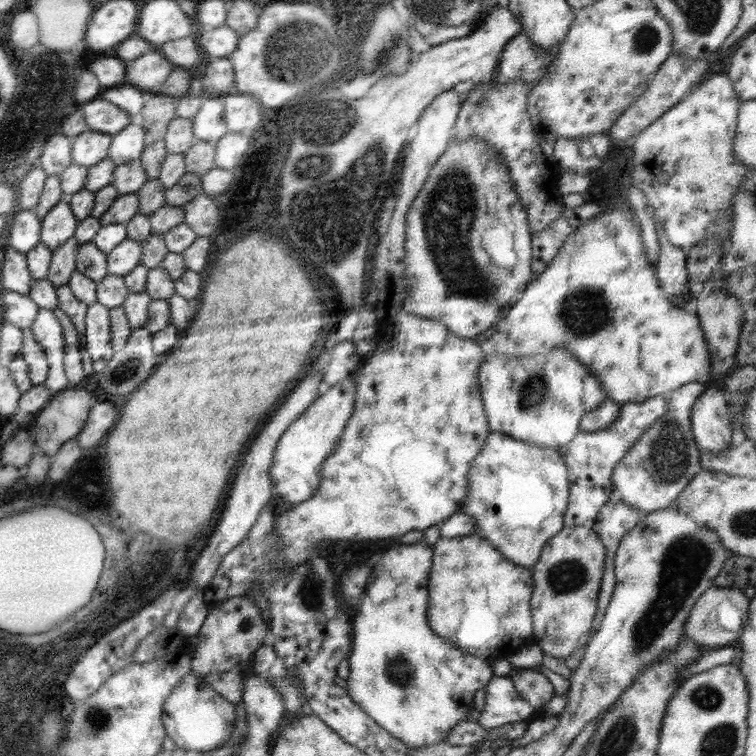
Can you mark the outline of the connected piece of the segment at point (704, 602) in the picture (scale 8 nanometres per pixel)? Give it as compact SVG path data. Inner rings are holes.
M712 586L698 598L691 608L683 632L696 644L705 648L723 647L738 640L740 633L746 632L749 619L749 599L742 589Z

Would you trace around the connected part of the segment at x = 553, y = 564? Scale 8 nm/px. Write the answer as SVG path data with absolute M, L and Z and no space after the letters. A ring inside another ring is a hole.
M589 525L564 526L545 543L540 559L532 569L534 592L530 600L533 618L531 643L538 645L545 656L566 660L589 641L597 613L605 558L606 548Z

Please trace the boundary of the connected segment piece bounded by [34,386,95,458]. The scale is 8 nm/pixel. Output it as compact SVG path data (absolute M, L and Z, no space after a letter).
M68 386L64 390L53 394L37 418L34 444L42 448L44 454L51 458L67 440L74 439L84 428L89 410L94 405L95 400L92 400L90 392L86 392L86 390L74 390L74 388L76 387Z

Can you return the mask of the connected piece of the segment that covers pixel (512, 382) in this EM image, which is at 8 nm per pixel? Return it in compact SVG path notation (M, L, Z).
M565 346L534 356L487 354L478 369L479 391L486 411L489 429L528 444L544 448L565 448L580 430L581 418L607 399L603 386Z

